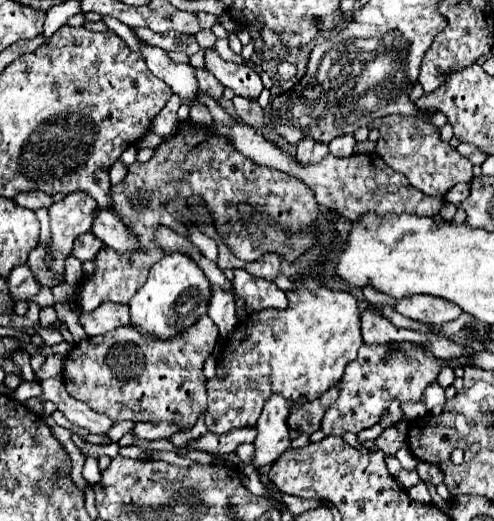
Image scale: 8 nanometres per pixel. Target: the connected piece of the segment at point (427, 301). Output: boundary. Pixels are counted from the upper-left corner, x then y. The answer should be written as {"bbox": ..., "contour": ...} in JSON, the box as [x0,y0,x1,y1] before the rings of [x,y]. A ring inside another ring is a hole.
{"bbox":[393,296,461,326],"contour":[[[409,296],[407,300],[399,300],[393,306],[393,310],[411,320],[419,320],[431,326],[441,326],[461,316],[455,304],[447,304],[445,300],[435,300],[433,296]]]}

